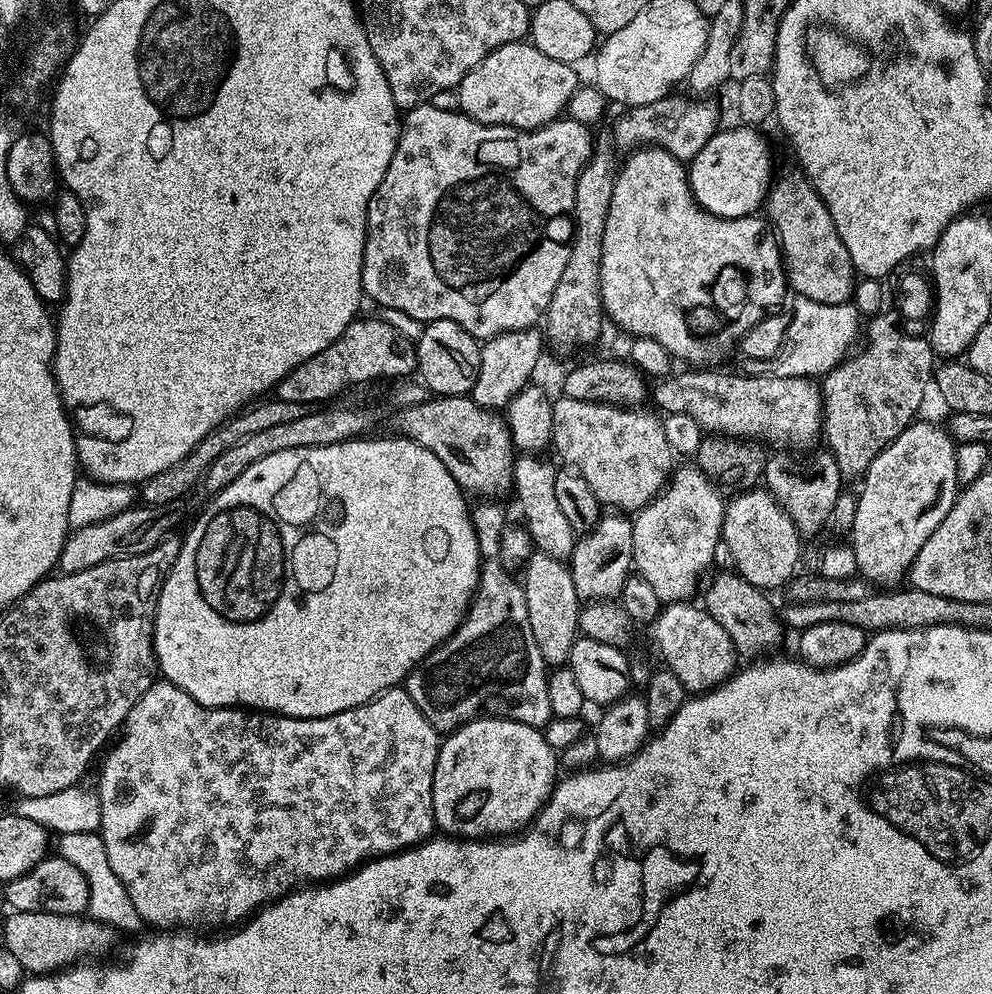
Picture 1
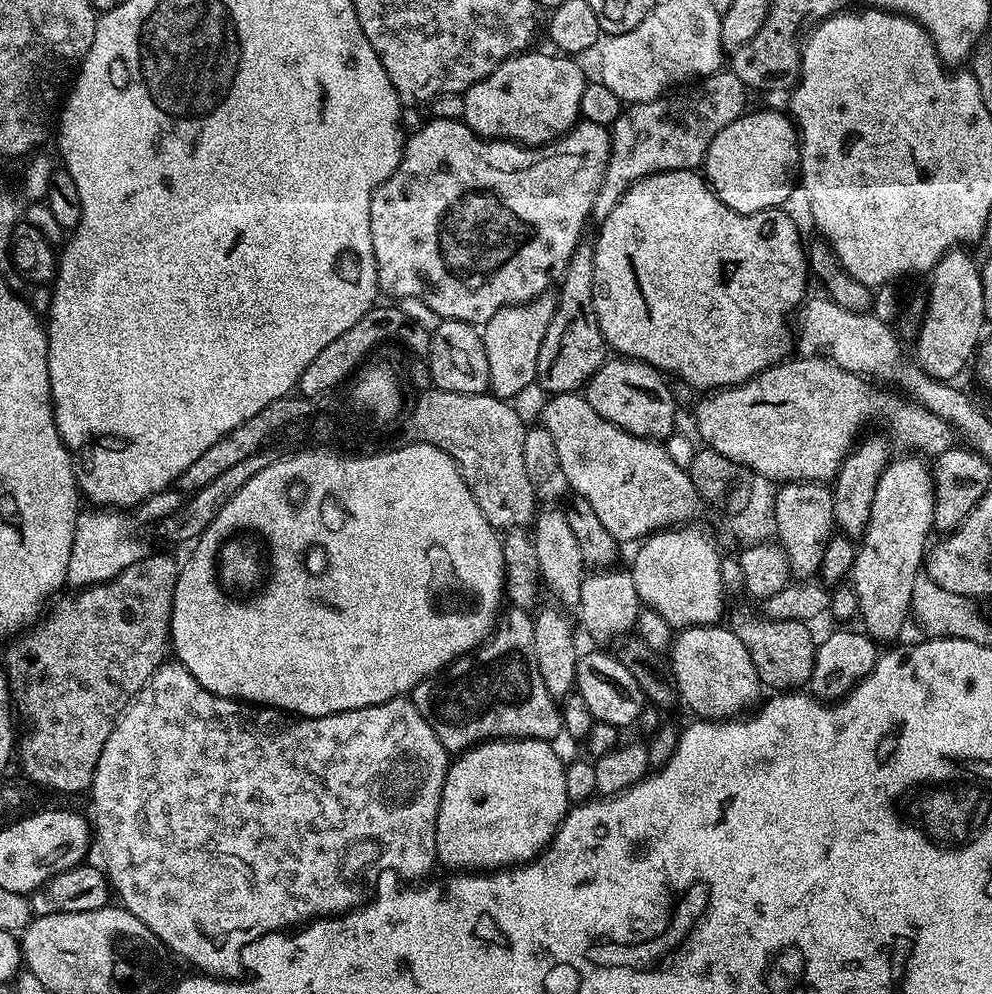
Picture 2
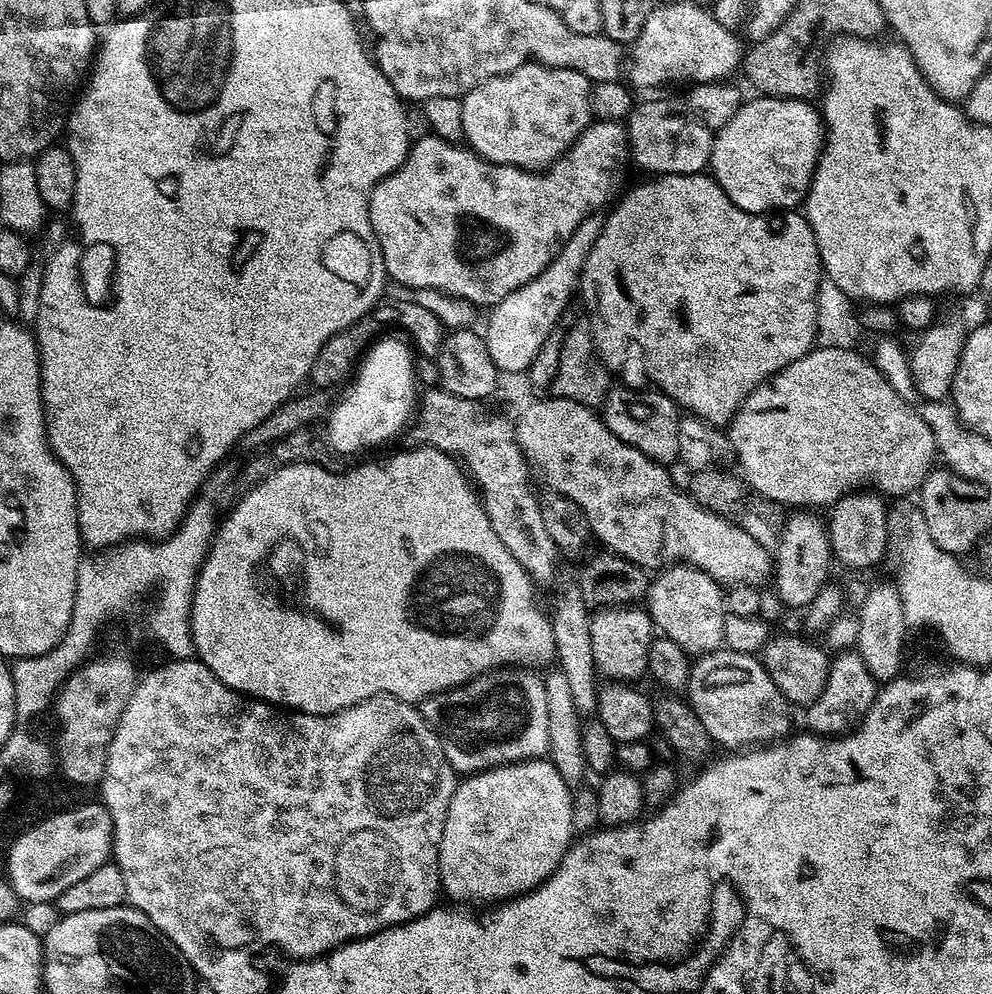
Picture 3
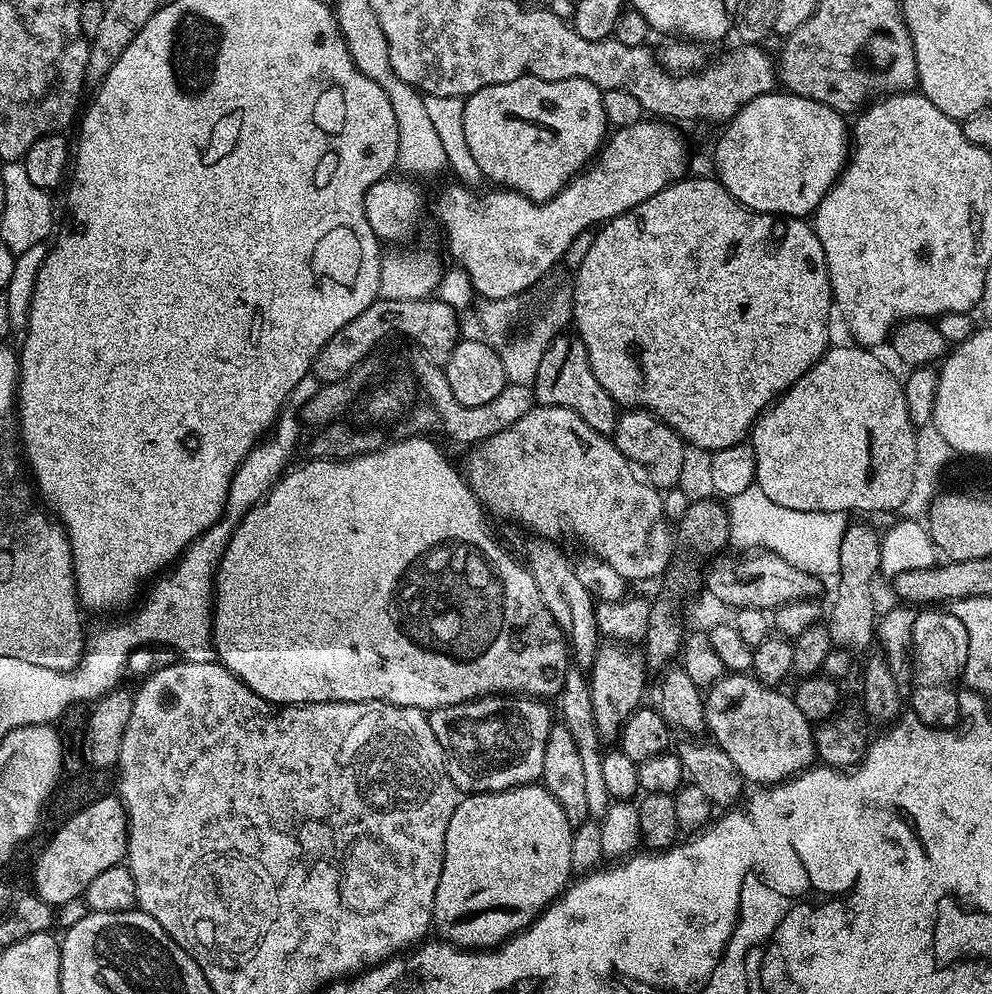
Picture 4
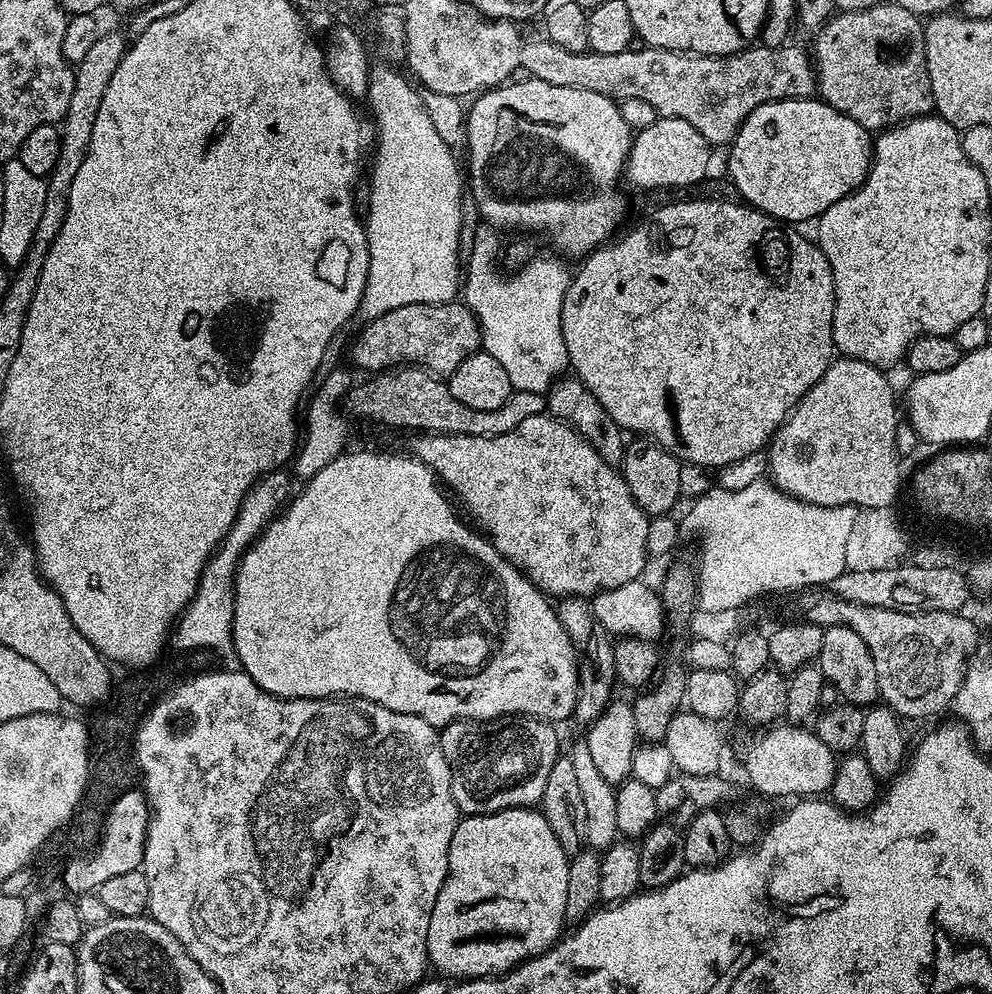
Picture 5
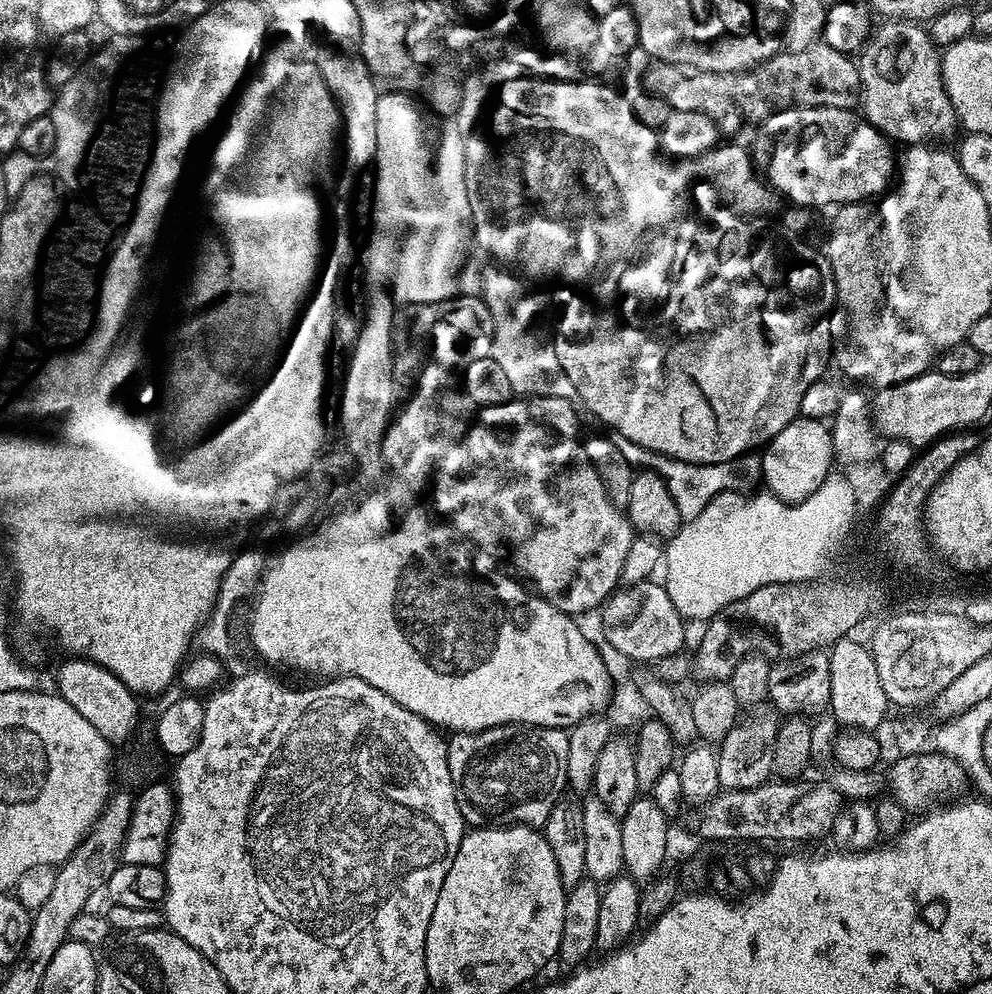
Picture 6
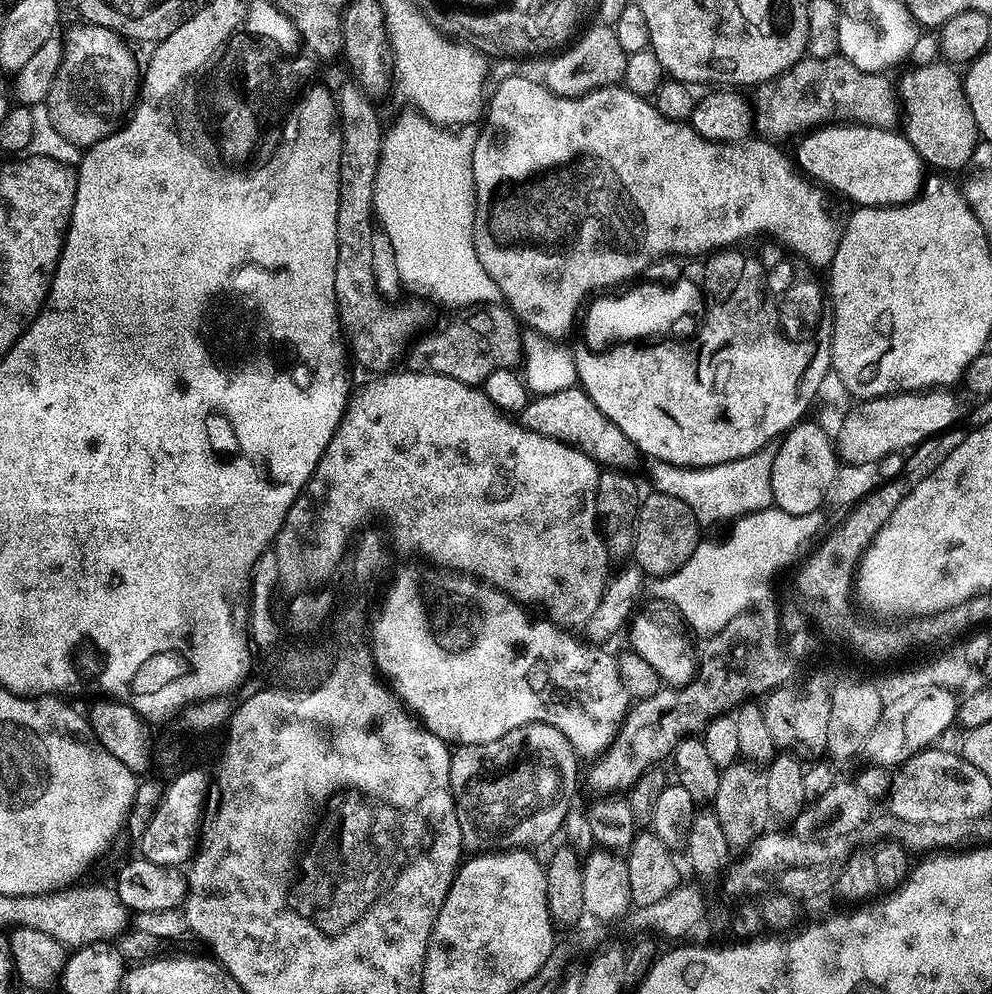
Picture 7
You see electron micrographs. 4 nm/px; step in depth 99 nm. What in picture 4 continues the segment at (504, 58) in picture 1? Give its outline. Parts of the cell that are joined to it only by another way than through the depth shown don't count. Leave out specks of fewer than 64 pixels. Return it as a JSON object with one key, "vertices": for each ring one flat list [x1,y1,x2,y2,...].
{"vertices":[[519,76,517,80,514,82,510,82,509,84,495,84,494,86,486,86,482,90,478,90,473,94,473,96,467,97,465,99,465,122,464,122,464,130,465,130,465,136,466,136,466,143,468,146,470,146,470,152,473,154,474,159,476,162,478,162,478,167,481,171,481,174,483,176,483,179,485,181,490,182,490,180,493,180,493,185,496,186,503,186,505,189,511,190,513,192,517,192,518,194,522,194,526,198,530,198,531,200,535,200,537,202,541,200,549,200,550,198,554,198,554,194,558,194,562,189,565,188,565,186,568,184,569,180,572,179,573,176,576,175,577,172,581,171,599,153,606,137,609,135,610,132,610,125,608,123,608,119,606,118,606,110,602,110,602,98,604,97,604,93,601,88,598,86,594,86,594,82,586,82,582,78,570,78,569,80,543,80,542,78,538,78,537,76]]}

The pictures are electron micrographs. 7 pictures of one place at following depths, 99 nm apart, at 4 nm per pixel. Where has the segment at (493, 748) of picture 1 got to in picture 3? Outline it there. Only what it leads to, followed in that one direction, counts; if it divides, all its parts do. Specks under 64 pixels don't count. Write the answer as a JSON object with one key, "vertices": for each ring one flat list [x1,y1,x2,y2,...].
{"vertices":[[547,758,523,760,521,764,504,764,487,772,465,775,450,798,450,810,446,810,446,826,442,826,442,842,438,846,443,895,464,906,492,906,531,892,549,880,574,840,573,795,573,789]]}

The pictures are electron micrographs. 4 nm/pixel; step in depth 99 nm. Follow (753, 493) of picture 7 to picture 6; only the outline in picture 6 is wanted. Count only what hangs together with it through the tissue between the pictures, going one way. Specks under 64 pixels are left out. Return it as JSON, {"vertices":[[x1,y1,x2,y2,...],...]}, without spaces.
{"vertices":[[610,430,607,433,610,442,625,456,626,462,631,464,634,470,646,469,655,472,666,482,667,490,678,508,681,521,688,523,700,516,702,510,709,505,713,498,721,493,743,491,748,492,755,489,762,479,761,457,754,452,740,456,737,460,724,463,688,463,678,459,670,459,658,452,652,452,646,447,640,447,632,442,626,434]]}

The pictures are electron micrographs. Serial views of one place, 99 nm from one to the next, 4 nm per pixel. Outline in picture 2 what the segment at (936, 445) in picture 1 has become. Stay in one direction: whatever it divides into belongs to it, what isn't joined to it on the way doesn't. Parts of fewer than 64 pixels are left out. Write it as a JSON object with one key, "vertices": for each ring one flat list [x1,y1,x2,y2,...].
{"vertices":[[904,454,901,460,893,459,884,468,874,490,874,506,870,506,870,522,856,549,856,560,852,563,850,587,859,600,859,619,864,619,863,631,873,640,892,640,904,628,904,619,909,619,914,594,914,582,922,574,929,547,928,535,933,535,935,490,933,469,919,455]]}

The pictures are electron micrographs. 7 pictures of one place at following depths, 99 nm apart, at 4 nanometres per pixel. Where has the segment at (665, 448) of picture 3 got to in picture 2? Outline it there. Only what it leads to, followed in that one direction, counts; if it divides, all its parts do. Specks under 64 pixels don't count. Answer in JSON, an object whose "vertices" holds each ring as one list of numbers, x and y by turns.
{"vertices":[[608,358,582,389,584,401,603,420,647,440,664,442,676,432,676,402,665,373,645,360]]}

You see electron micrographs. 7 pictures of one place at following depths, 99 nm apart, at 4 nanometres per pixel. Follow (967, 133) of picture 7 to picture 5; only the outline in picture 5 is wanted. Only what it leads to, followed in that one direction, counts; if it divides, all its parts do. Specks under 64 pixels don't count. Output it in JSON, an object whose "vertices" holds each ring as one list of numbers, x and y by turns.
{"vertices":[[878,2,857,12,837,11,815,36,814,67,818,96,834,110,854,118,854,122,869,130,883,130,911,120,913,116,927,116,933,111,930,74,924,57,924,24,921,17,903,8,899,2]]}

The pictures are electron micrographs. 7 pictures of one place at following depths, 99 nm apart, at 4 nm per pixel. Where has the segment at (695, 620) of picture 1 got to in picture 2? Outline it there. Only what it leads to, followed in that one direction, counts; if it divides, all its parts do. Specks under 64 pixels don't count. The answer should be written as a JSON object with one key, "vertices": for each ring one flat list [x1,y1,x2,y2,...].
{"vertices":[[722,624,704,625,702,627,683,628,675,633,671,647,668,649,670,676,676,688,679,701,683,702,699,719,729,719,747,711,750,704,757,703,756,698,762,691,760,679,754,664,747,653,742,640,732,632,731,627]]}

